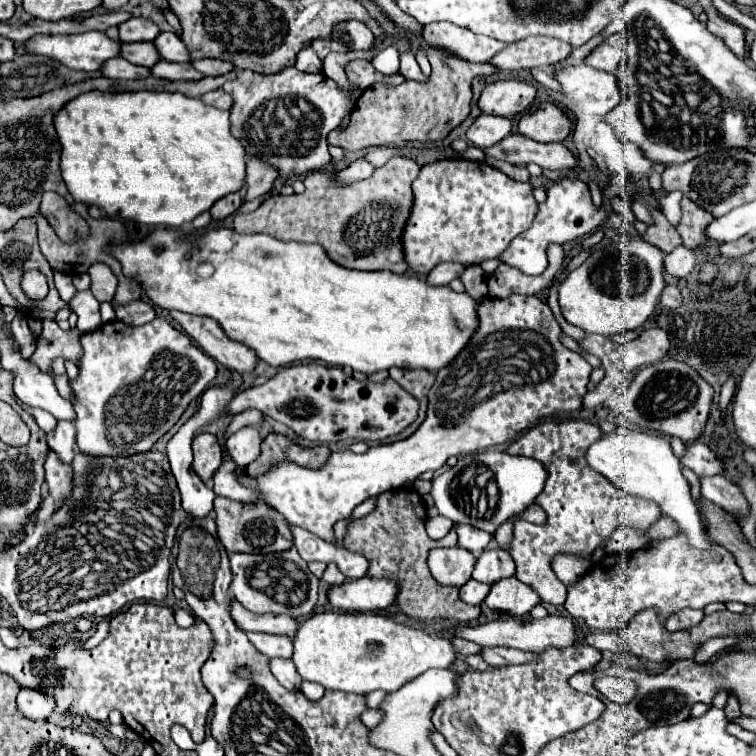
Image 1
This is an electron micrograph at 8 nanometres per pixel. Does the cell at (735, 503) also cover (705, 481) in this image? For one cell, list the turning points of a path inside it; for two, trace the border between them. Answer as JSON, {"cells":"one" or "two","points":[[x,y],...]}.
{"cells":"one","points":[[722,500]]}

